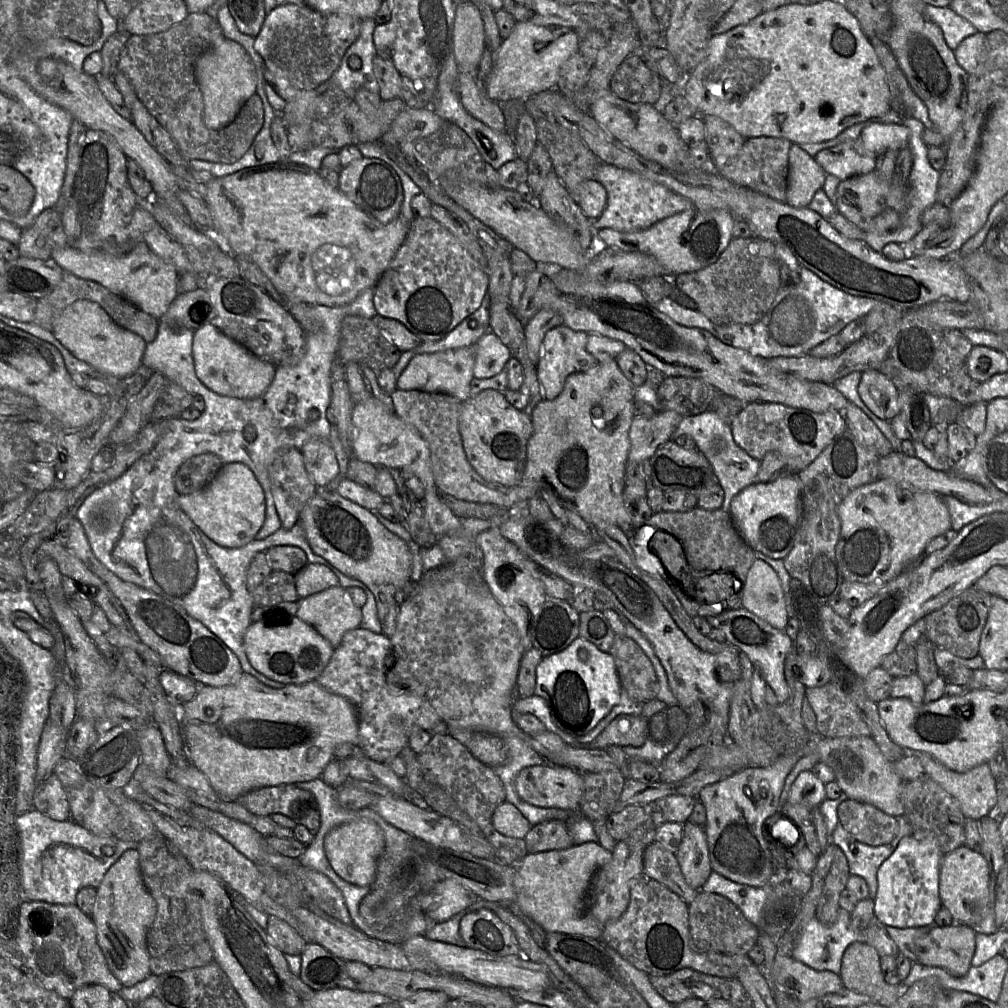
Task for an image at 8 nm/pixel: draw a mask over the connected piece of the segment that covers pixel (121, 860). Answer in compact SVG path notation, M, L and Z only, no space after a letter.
M126 850L108 869L97 887L96 901L91 918L96 926L97 941L111 973L126 987L145 980L150 974L147 933L156 914L156 903L146 888L140 871L139 853Z

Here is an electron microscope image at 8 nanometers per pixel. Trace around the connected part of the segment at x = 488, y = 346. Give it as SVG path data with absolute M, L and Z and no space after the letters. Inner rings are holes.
M487 331L475 344L473 376L485 379L497 375L506 367L511 356L501 340L492 331Z

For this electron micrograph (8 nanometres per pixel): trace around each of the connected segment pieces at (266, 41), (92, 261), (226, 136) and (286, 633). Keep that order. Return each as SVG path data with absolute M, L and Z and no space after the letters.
M281 5L266 15L259 34L254 38L254 48L270 71L287 79L298 90L314 90L338 69L347 49L360 35L361 21L345 14L321 13L308 5Z
M143 242L123 256L107 253L86 253L67 244L54 249L51 259L65 271L79 278L101 284L156 319L161 318L166 313L178 295L179 273L172 265L153 253Z
M192 13L170 29L148 35L131 35L124 44L118 70L129 79L137 98L148 112L168 132L181 155L187 160L202 160L212 163L232 164L238 161L251 147L264 124L264 108L261 98L254 94L240 108L234 120L226 127L211 130L203 123L204 100L195 78L195 62L211 45L223 39L220 25L208 13Z
M296 616L276 626L268 626L261 620L251 622L243 636L243 646L254 669L269 679L287 685L315 681L334 652L334 647L324 636Z

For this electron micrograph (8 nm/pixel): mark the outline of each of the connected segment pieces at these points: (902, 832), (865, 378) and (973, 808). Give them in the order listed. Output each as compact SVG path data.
M898 817L898 833L894 839L885 845L870 846L856 840L839 822L834 830L831 842L837 845L846 855L851 875L865 879L871 898L876 898L878 890L877 872L881 864L896 850L899 842L912 835L912 827L904 817Z
M873 369L863 371L858 392L878 418L890 421L900 414L899 390L885 374Z
M924 752L912 755L920 759L925 774L955 797L966 818L981 820L989 815L997 802L996 779L988 763L980 764L966 772L945 767Z

